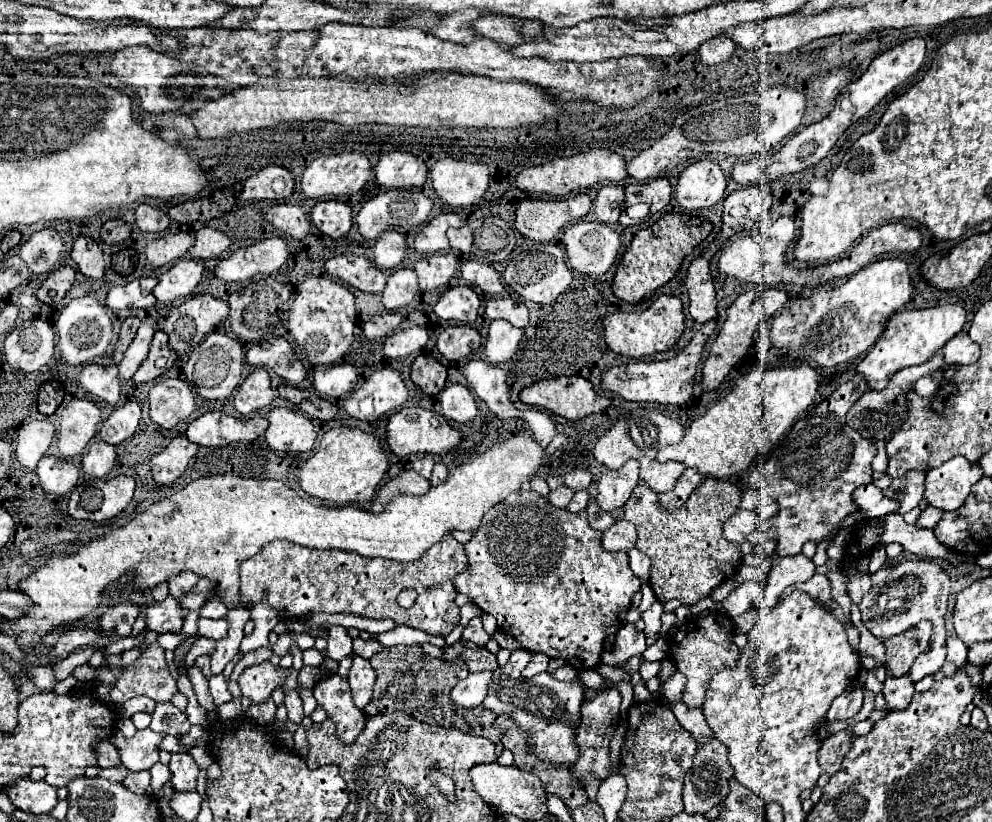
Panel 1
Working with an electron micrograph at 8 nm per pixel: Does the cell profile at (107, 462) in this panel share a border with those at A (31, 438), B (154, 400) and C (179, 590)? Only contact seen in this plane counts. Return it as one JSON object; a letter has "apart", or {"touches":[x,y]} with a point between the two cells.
{"A":"apart","B":"apart","C":"apart"}

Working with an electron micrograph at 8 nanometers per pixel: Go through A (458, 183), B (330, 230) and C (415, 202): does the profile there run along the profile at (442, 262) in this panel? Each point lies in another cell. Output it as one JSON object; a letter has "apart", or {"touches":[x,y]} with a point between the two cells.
{"A":"apart","B":"apart","C":"apart"}

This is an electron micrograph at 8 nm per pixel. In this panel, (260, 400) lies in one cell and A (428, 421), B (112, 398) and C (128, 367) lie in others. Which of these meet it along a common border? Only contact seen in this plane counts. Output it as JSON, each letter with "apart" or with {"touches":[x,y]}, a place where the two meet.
{"A":"apart","B":"apart","C":"apart"}

